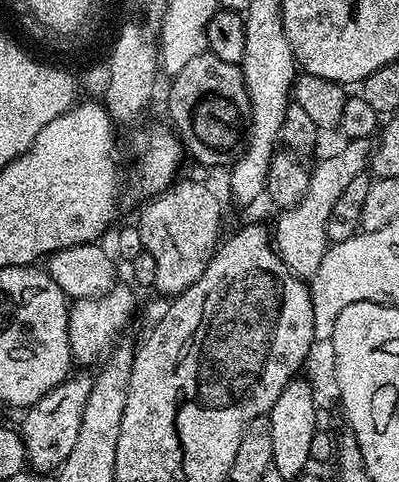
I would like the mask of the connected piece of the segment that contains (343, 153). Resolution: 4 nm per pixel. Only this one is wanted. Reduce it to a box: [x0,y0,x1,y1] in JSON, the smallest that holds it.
[272,140,372,279]

